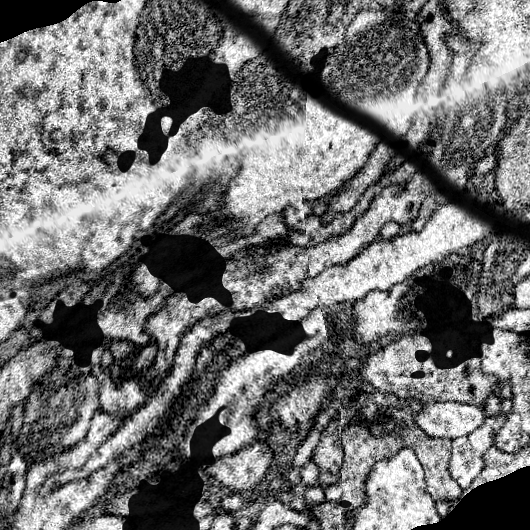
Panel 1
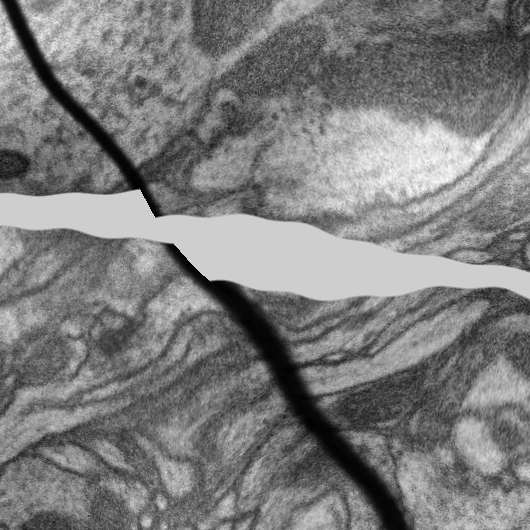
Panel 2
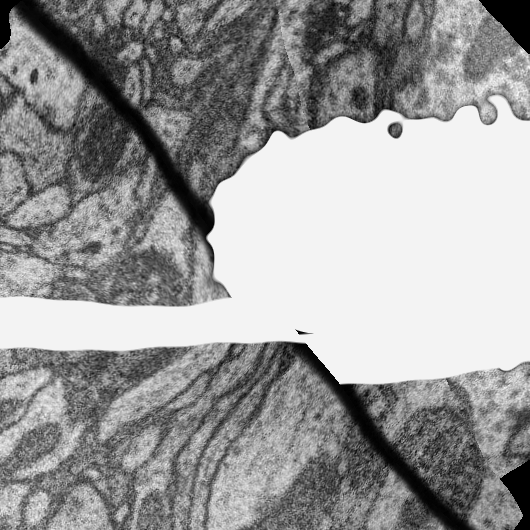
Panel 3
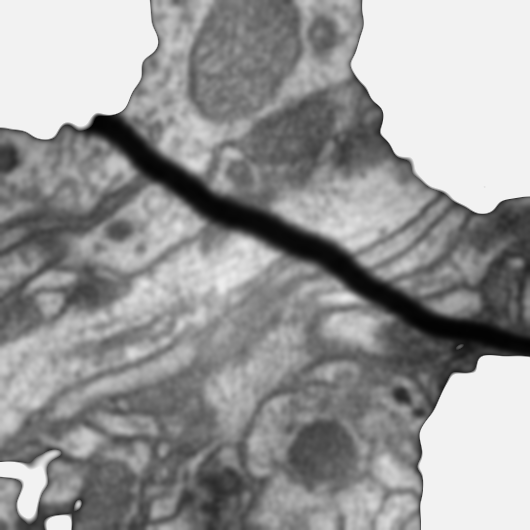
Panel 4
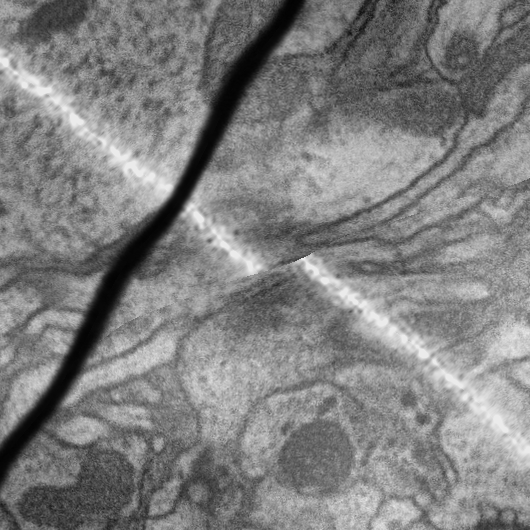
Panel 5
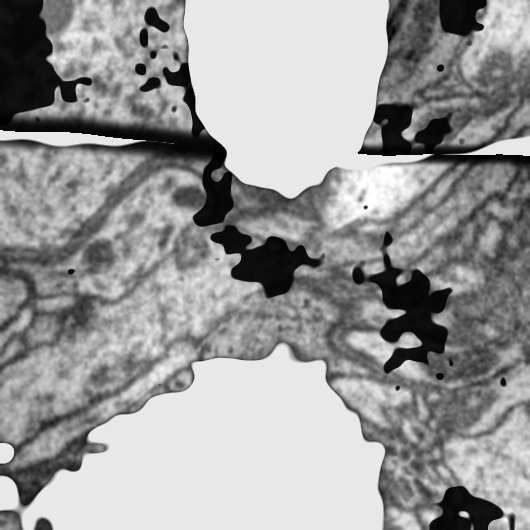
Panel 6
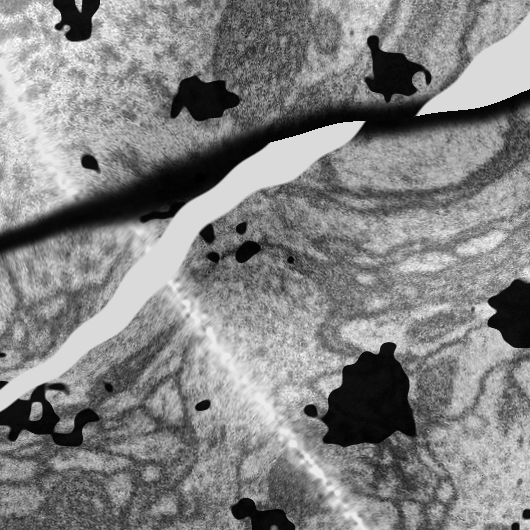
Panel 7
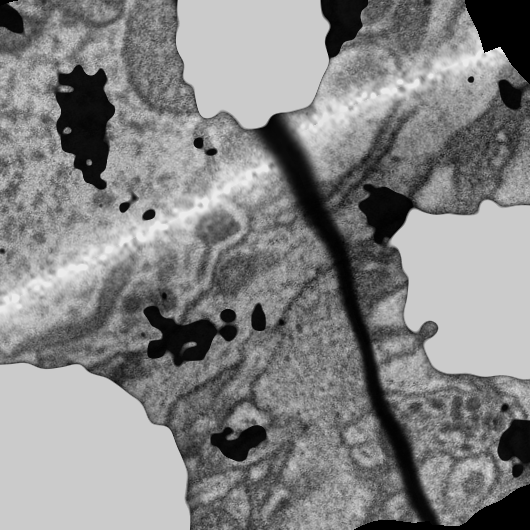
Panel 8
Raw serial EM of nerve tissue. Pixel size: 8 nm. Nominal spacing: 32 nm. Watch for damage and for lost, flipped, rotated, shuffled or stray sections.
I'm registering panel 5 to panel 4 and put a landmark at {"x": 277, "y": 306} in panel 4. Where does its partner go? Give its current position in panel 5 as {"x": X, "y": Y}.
{"x": 280, "y": 312}

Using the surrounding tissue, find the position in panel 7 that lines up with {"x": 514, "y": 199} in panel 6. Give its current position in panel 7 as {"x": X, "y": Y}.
{"x": 520, "y": 220}

